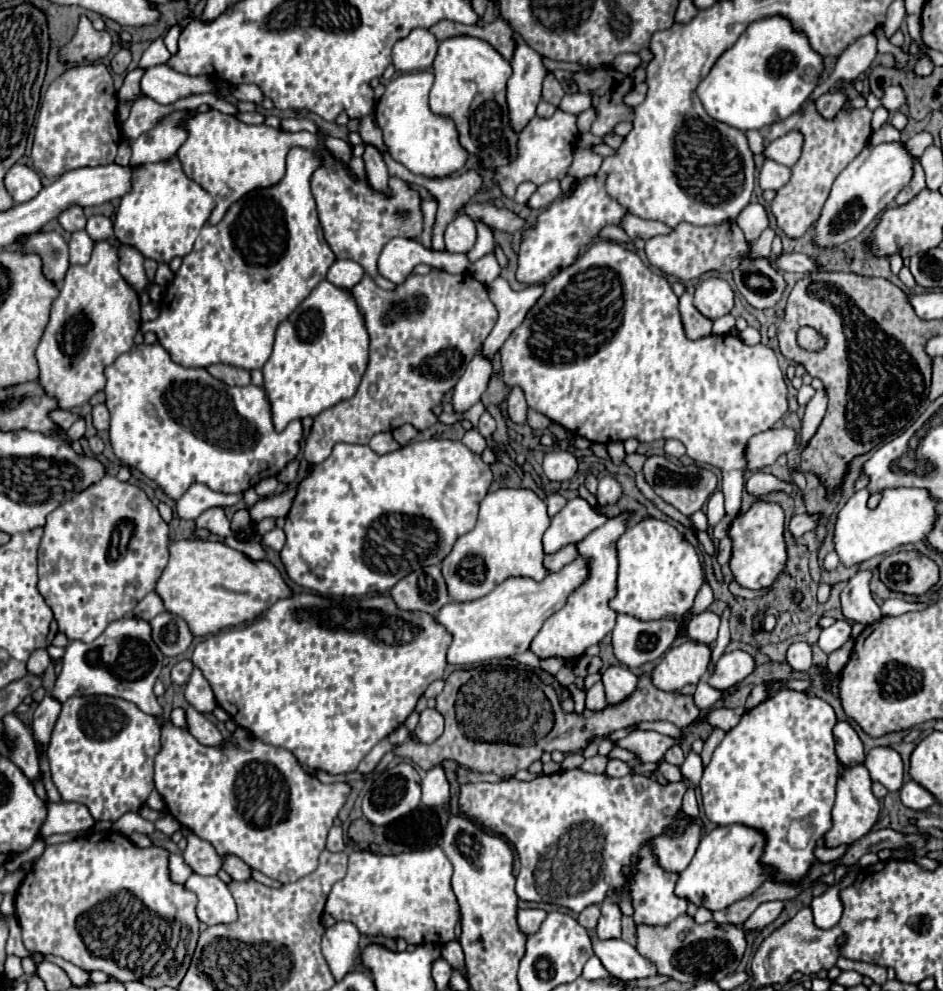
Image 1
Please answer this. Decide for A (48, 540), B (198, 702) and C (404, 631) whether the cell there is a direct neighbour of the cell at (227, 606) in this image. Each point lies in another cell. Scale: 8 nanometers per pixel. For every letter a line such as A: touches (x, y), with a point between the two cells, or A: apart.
A: touches (165, 566)
B: apart
C: touches (254, 619)

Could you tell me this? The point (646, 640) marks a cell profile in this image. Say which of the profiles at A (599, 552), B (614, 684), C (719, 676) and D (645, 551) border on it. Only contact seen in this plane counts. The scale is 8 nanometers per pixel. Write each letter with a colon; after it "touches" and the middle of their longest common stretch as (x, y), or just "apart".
A: touches (615, 622)
B: touches (626, 666)
C: apart
D: touches (648, 620)

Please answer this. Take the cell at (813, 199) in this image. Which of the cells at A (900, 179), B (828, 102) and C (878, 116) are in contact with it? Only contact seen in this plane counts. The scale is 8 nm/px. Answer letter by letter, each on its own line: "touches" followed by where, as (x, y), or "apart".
A: touches (834, 181)
B: touches (822, 116)
C: touches (870, 122)

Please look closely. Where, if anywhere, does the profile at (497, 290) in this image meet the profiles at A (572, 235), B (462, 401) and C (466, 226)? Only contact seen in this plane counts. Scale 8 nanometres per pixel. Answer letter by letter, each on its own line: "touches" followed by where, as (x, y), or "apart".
A: touches (536, 283)
B: touches (484, 353)
C: apart

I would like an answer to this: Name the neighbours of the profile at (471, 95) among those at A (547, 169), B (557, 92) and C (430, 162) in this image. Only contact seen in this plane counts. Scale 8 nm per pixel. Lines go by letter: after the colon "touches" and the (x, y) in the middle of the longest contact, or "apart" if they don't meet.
A: touches (515, 158)
B: apart
C: touches (445, 116)

